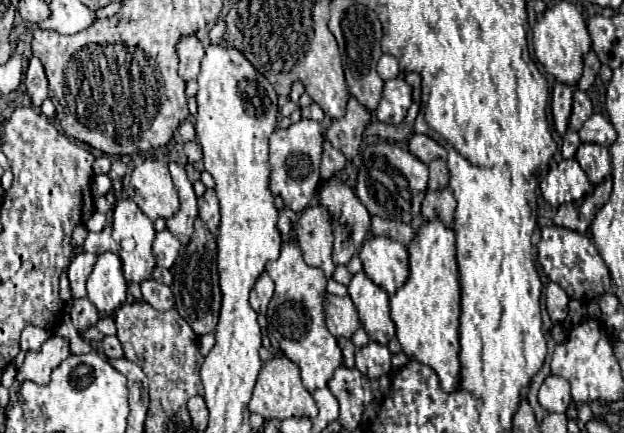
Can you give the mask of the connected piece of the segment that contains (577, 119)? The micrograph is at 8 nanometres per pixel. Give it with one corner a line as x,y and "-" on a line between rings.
580,89
574,91
574,103
572,103
572,115
570,115
570,129
578,131
582,123
592,115
592,103
588,95

